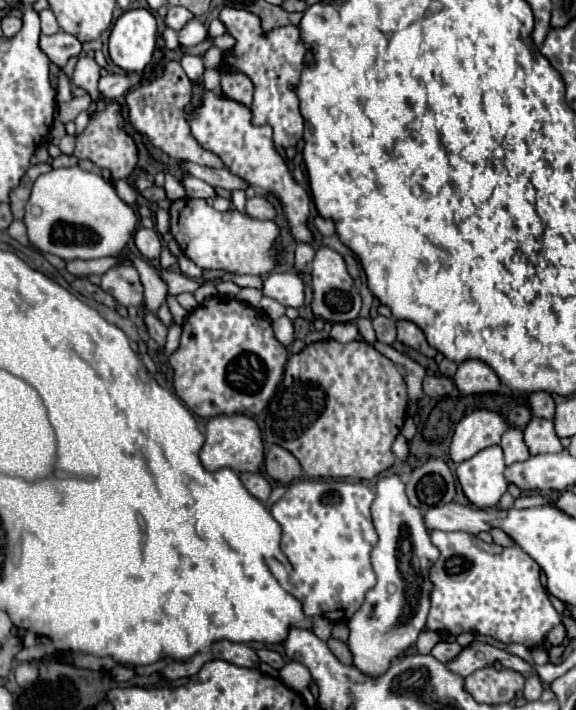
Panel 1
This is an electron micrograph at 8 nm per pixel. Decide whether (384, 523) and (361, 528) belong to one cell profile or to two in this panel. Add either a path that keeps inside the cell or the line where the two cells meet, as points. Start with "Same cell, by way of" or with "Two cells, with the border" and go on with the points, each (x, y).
Two cells, with the border (376, 581), (376, 574), (371, 562), (371, 552), (378, 542), (378, 536), (370, 513), (372, 503), (375, 501), (374, 488)

